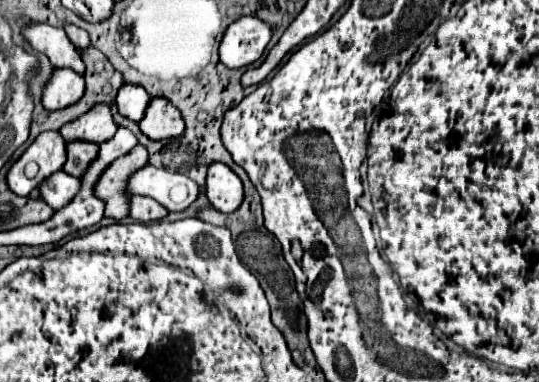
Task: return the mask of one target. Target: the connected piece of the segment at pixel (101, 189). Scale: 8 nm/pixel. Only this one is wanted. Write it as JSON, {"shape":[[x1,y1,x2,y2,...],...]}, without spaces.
{"shape":[[138,145,136,149,132,149,132,153,116,159,104,171,104,175,100,177,96,185,96,197,100,197,106,203,104,217,122,221,130,215,132,193,128,193,126,185,128,185,130,175,146,165,148,165,148,151,142,145]]}

